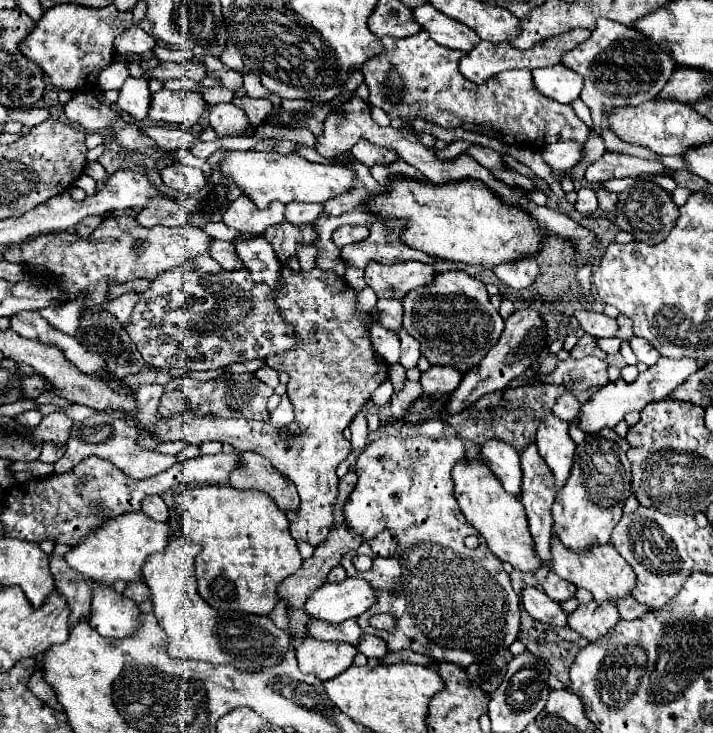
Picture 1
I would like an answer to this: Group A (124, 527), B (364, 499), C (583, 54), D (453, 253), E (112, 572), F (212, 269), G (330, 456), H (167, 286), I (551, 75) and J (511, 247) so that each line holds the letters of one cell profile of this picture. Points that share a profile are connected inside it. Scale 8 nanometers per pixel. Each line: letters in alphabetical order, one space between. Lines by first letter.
A E
B
C
D J
F H
G
I

